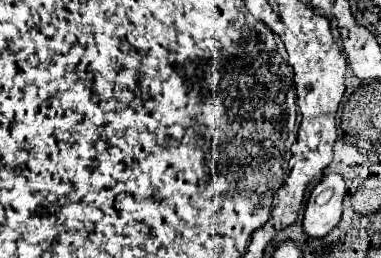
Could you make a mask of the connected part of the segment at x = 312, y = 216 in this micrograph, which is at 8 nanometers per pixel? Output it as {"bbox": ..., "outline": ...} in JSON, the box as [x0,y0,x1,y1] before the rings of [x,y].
{"bbox":[303,172,345,238],"outline":[[[335,172],[323,176],[323,180],[313,188],[303,218],[303,230],[311,238],[323,238],[339,224],[341,208],[337,206],[337,198],[343,198],[345,192],[345,178]]]}

